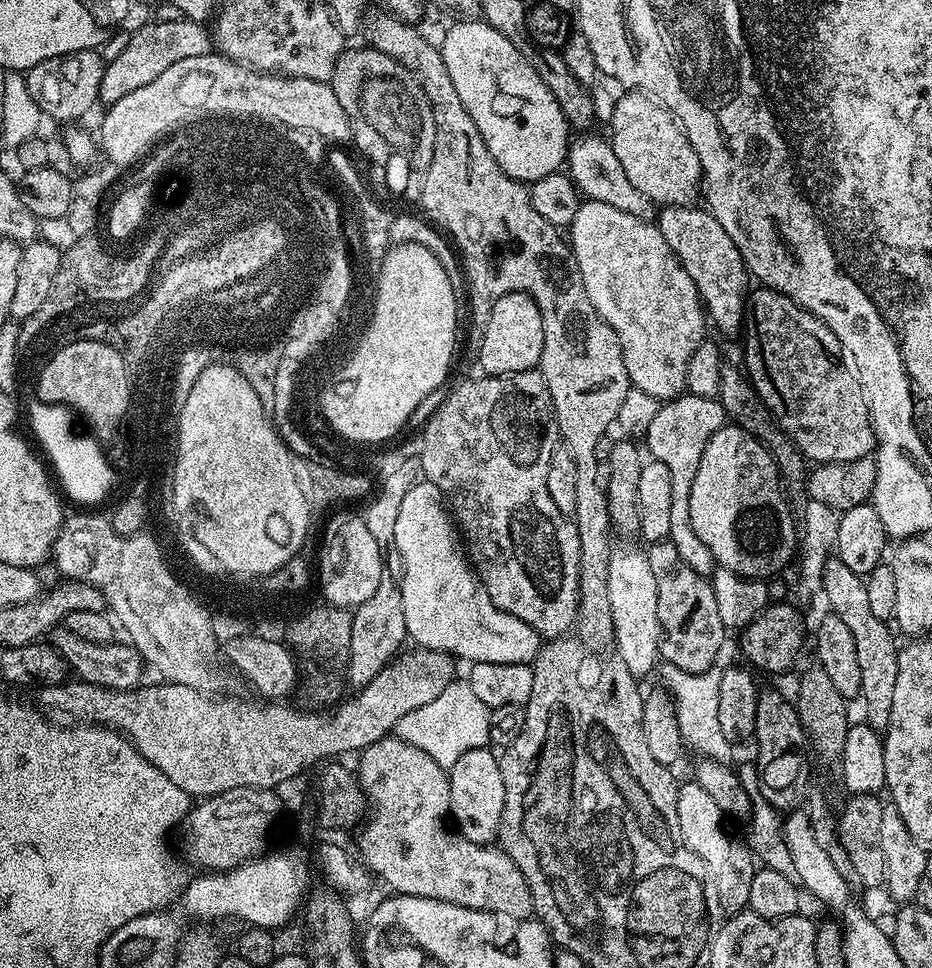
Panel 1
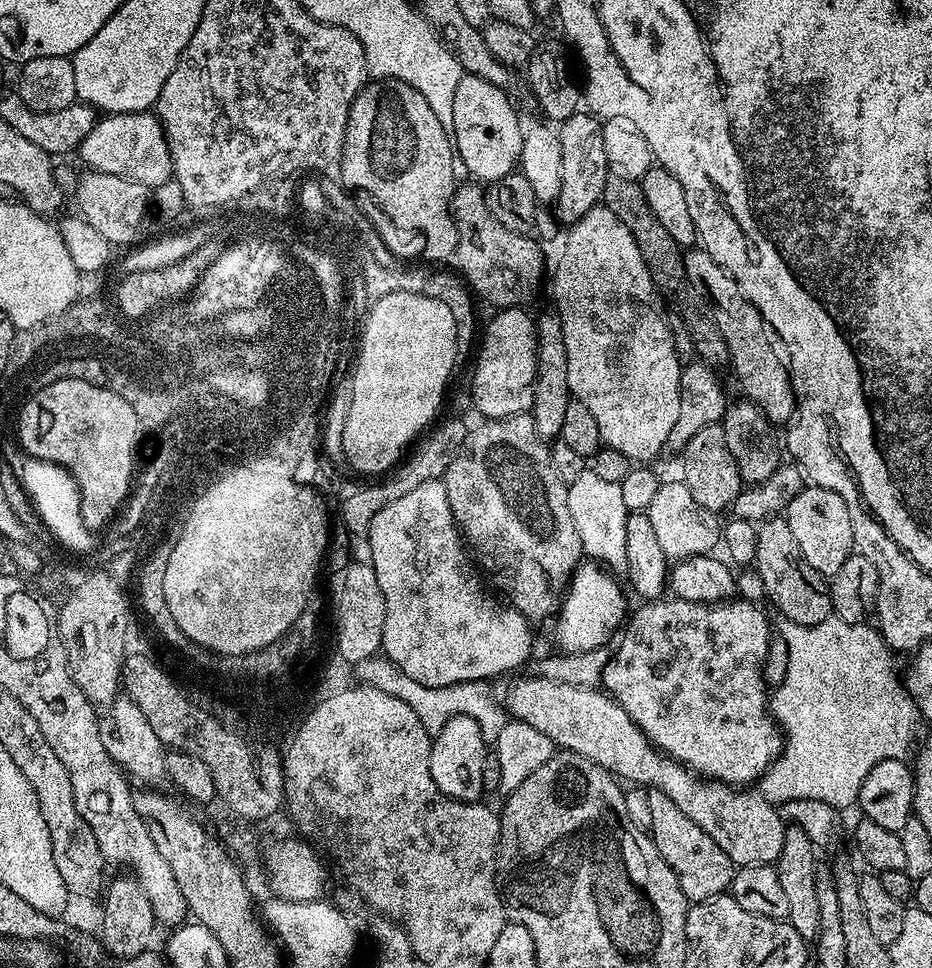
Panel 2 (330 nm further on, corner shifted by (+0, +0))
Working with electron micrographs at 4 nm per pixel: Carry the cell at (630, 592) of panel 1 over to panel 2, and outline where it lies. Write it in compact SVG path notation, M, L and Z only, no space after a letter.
M585 471L572 484L567 485L567 490L570 518L574 518L574 530L578 530L584 556L613 574L627 573L626 522L630 513L626 502L622 502L620 485L605 482L603 478Z

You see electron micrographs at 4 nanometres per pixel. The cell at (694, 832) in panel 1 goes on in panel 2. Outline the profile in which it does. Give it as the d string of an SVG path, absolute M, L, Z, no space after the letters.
M648 788L647 794L650 798L652 841L658 846L662 858L666 858L670 870L674 870L678 886L682 886L682 894L686 894L692 904L701 904L716 896L725 895L731 889L737 869L726 850L722 850L722 846L718 846L718 842L714 842L714 838L710 838L710 834L702 830L702 826L690 822L690 818L686 818L686 814L682 814L682 810L678 810L678 806L674 806L674 802L670 802L666 794L662 794L662 790Z

